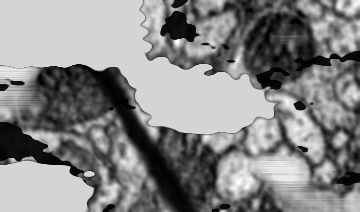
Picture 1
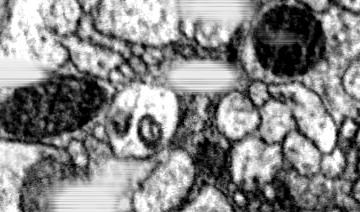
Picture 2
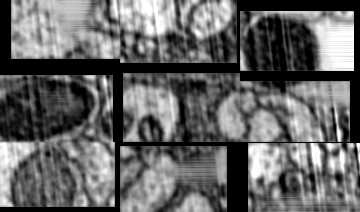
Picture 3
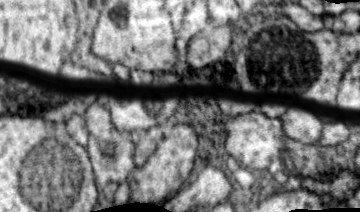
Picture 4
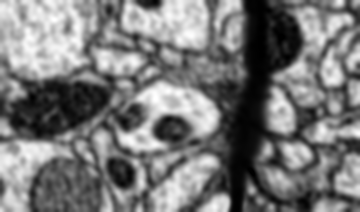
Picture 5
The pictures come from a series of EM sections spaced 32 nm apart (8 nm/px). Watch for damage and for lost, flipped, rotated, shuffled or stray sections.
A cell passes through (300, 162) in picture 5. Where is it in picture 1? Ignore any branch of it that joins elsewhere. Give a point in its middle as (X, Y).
(324, 175)

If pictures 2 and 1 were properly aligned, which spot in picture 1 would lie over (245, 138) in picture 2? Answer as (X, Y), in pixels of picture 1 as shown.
(227, 151)

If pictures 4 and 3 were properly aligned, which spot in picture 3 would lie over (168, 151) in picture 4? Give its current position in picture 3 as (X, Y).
(150, 176)

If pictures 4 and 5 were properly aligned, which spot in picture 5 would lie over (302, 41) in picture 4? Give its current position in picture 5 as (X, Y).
(282, 16)

